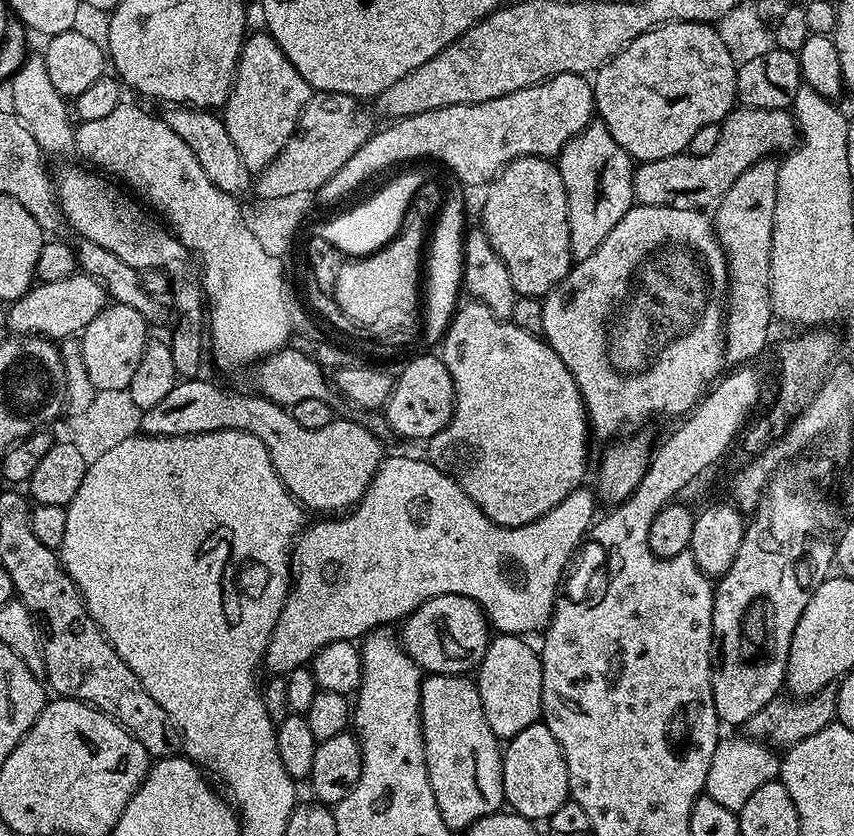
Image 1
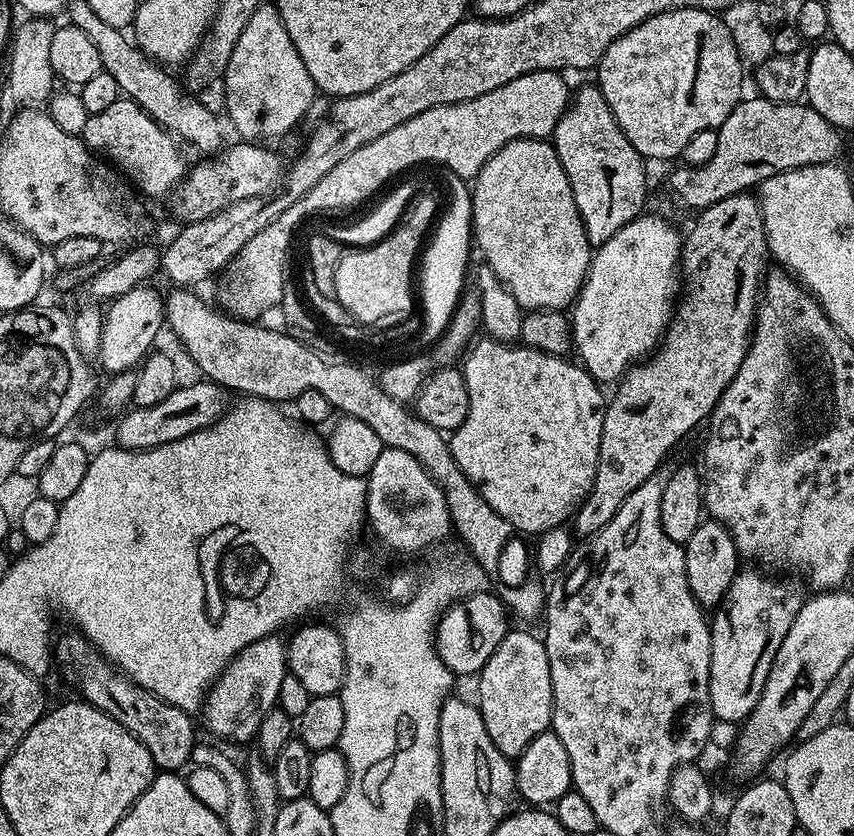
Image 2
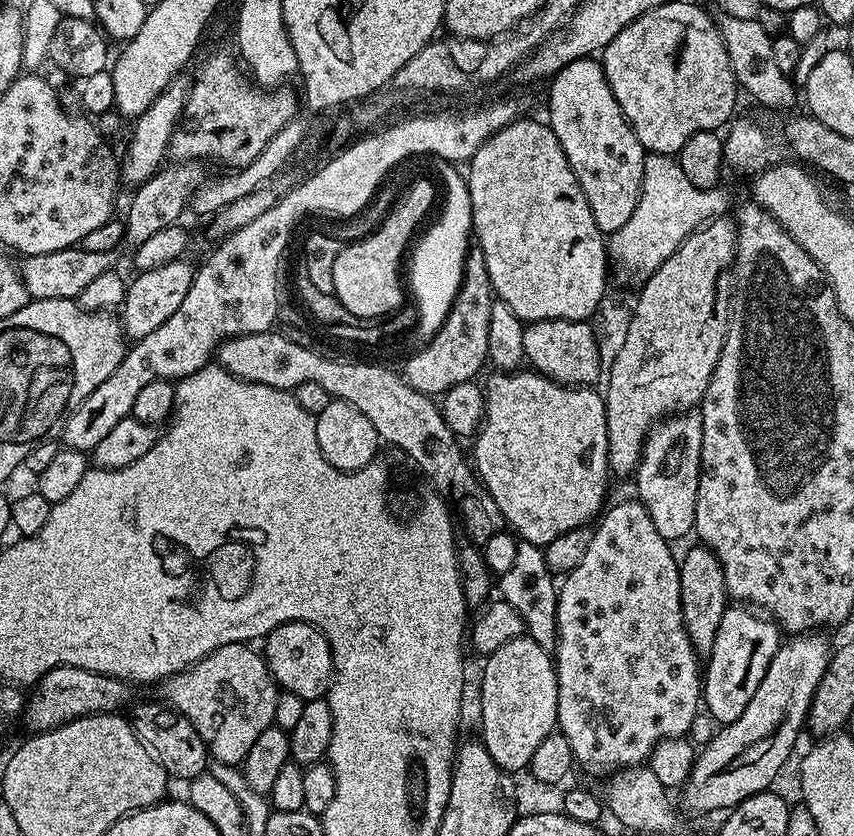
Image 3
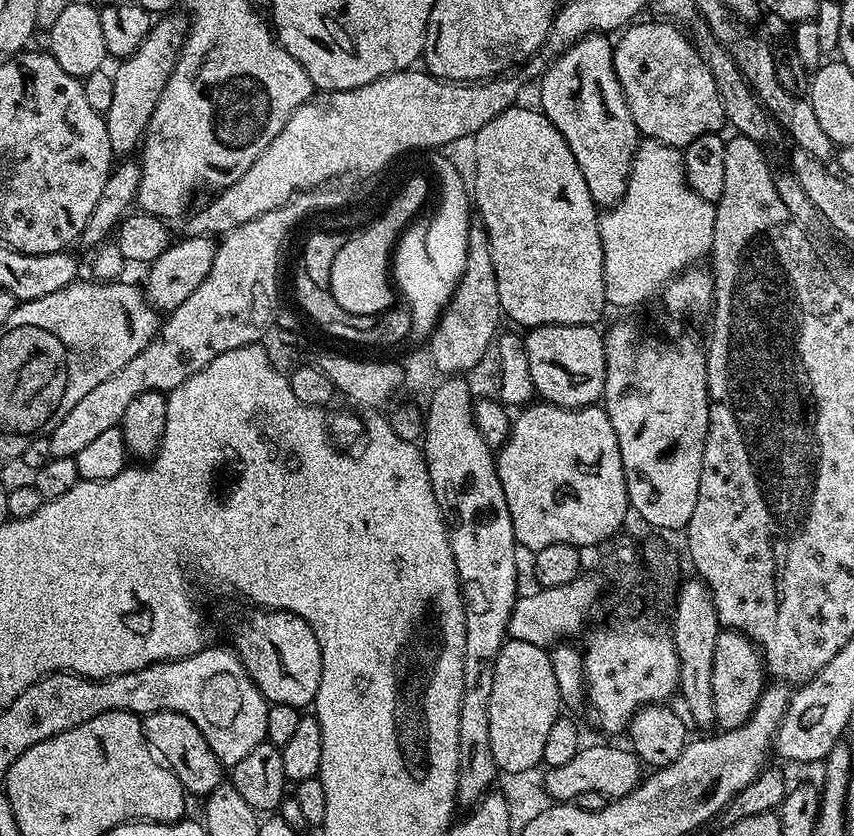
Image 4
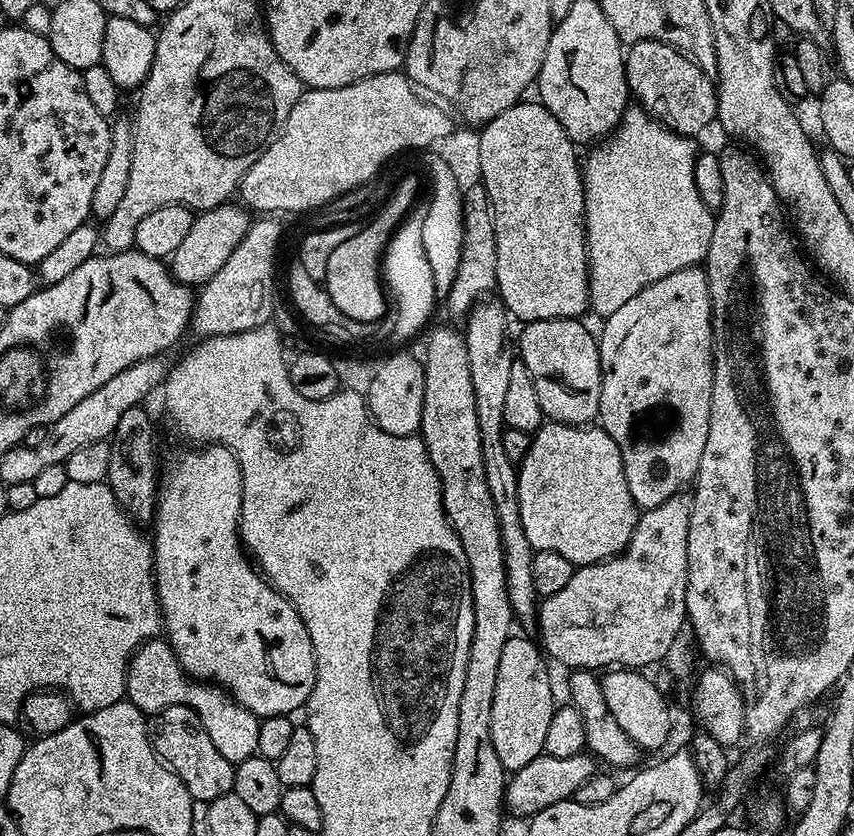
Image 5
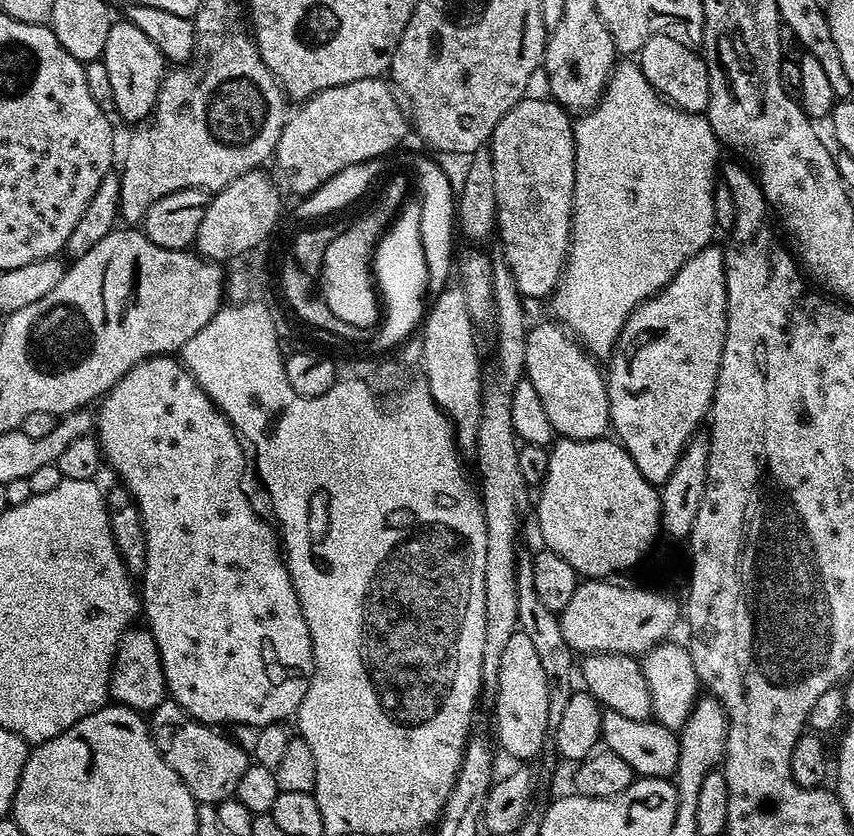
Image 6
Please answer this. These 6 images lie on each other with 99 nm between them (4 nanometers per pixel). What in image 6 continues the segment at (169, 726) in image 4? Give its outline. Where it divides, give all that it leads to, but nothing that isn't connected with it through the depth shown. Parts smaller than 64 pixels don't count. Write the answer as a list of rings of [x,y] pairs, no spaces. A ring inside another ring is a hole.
[[[166,698],[150,714],[150,731],[160,757],[186,782],[190,794],[201,804],[215,806],[224,800],[233,799],[238,790],[238,782],[242,774],[246,774],[250,763],[250,756],[244,752],[228,737],[223,736],[223,731],[215,727],[202,724],[192,716],[178,702]]]

